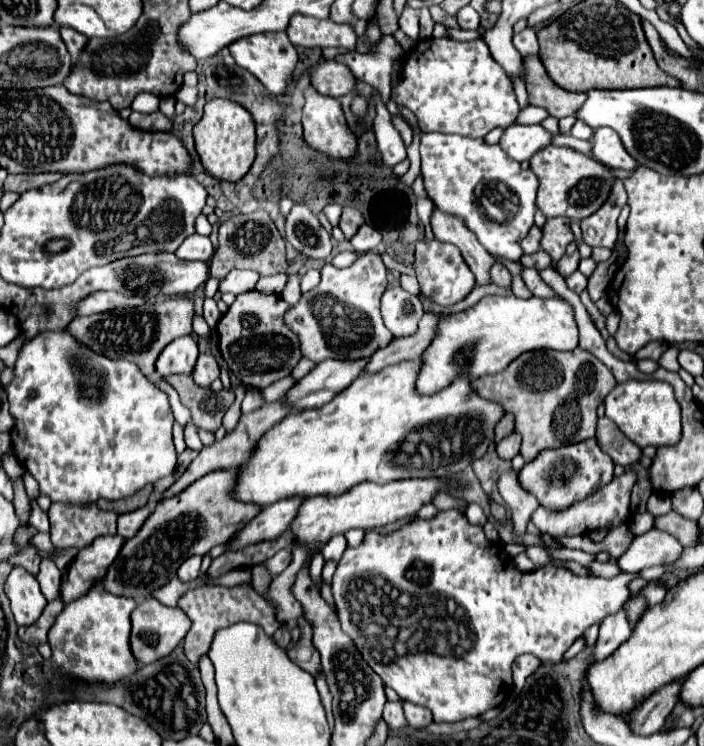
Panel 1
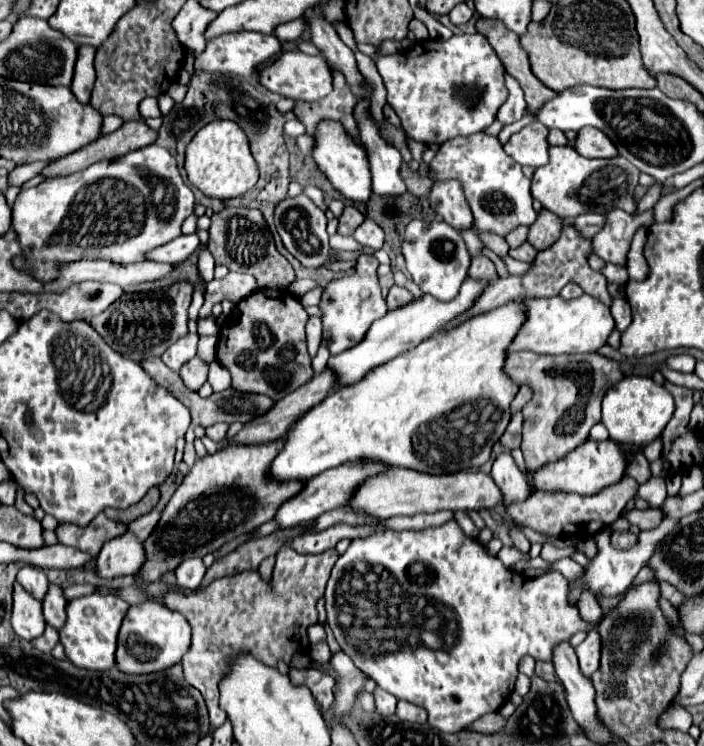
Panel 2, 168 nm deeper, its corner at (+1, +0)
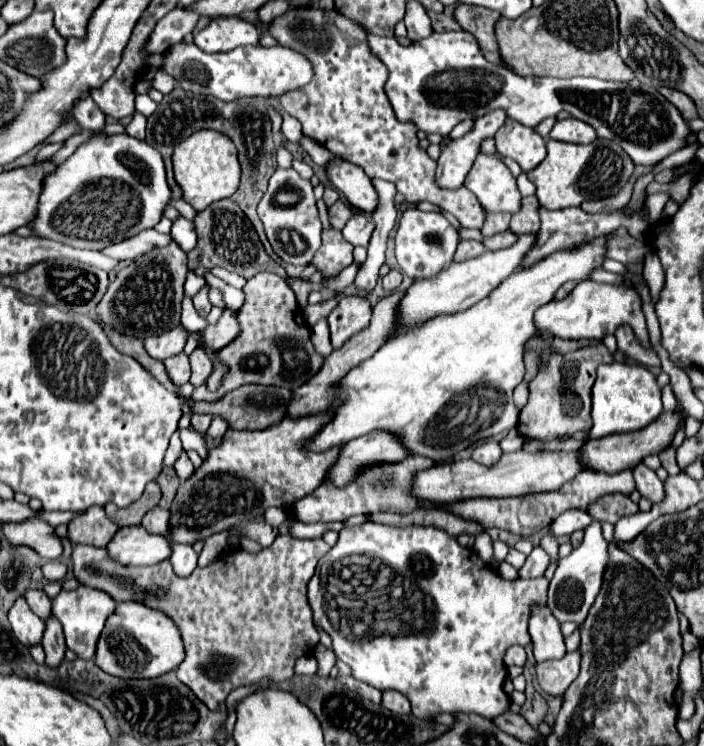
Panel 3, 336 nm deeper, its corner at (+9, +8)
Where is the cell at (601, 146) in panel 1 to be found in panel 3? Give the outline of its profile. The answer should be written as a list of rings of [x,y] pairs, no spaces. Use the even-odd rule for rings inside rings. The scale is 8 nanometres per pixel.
[[[566,118],[556,122],[556,126],[550,132],[550,138],[560,142],[572,142],[572,144],[590,144],[598,136],[590,124],[584,124],[582,120],[576,118]]]

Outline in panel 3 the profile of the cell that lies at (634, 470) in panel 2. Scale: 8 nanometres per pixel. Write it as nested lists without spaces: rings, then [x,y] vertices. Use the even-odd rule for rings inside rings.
[[[640,462],[636,468],[632,468],[632,474],[634,474],[634,480],[636,480],[636,490],[642,496],[646,496],[652,502],[662,500],[662,496],[664,496],[662,480],[658,480],[654,470],[650,470],[646,464]]]

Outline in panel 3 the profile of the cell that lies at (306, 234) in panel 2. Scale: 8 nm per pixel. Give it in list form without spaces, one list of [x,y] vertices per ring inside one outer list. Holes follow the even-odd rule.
[[[278,168],[272,178],[270,178],[270,184],[268,184],[268,192],[262,196],[260,204],[258,204],[258,216],[264,224],[264,230],[266,230],[266,236],[274,248],[274,252],[288,264],[310,264],[312,262],[312,256],[318,252],[320,248],[320,234],[322,234],[322,224],[320,224],[320,218],[318,218],[318,208],[316,208],[316,200],[314,200],[314,194],[312,194],[312,184],[308,180],[302,180],[298,176],[296,170],[288,168],[288,170],[282,170]],[[282,190],[294,190],[298,194],[298,202],[292,204],[292,206],[278,206],[276,202],[276,196],[278,192]]]

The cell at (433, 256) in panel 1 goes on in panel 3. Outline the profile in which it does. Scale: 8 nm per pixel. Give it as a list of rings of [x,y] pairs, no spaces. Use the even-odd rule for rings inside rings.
[[[408,208],[396,230],[396,260],[404,274],[412,280],[432,278],[440,274],[454,258],[460,236],[456,228],[440,212],[422,212],[418,208]]]

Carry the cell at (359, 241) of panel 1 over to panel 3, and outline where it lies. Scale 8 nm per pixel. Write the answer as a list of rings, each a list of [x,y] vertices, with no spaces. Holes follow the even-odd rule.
[[[354,214],[348,220],[348,224],[342,228],[344,238],[354,246],[368,246],[372,232],[374,232],[374,224],[372,218],[368,218],[366,214]]]

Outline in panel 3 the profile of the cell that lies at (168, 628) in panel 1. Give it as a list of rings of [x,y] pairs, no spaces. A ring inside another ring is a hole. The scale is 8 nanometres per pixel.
[[[136,600],[118,604],[116,612],[106,620],[96,648],[96,664],[118,678],[156,678],[174,670],[182,660],[184,644],[172,618]]]

